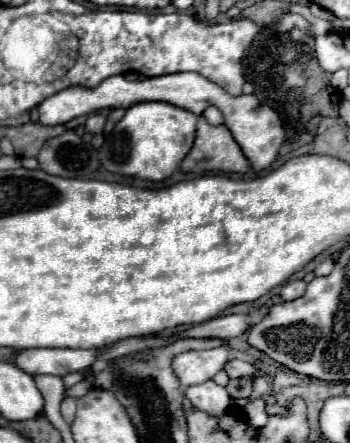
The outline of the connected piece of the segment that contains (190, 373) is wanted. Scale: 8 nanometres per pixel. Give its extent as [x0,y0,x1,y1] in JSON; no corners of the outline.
[172,346,228,388]

